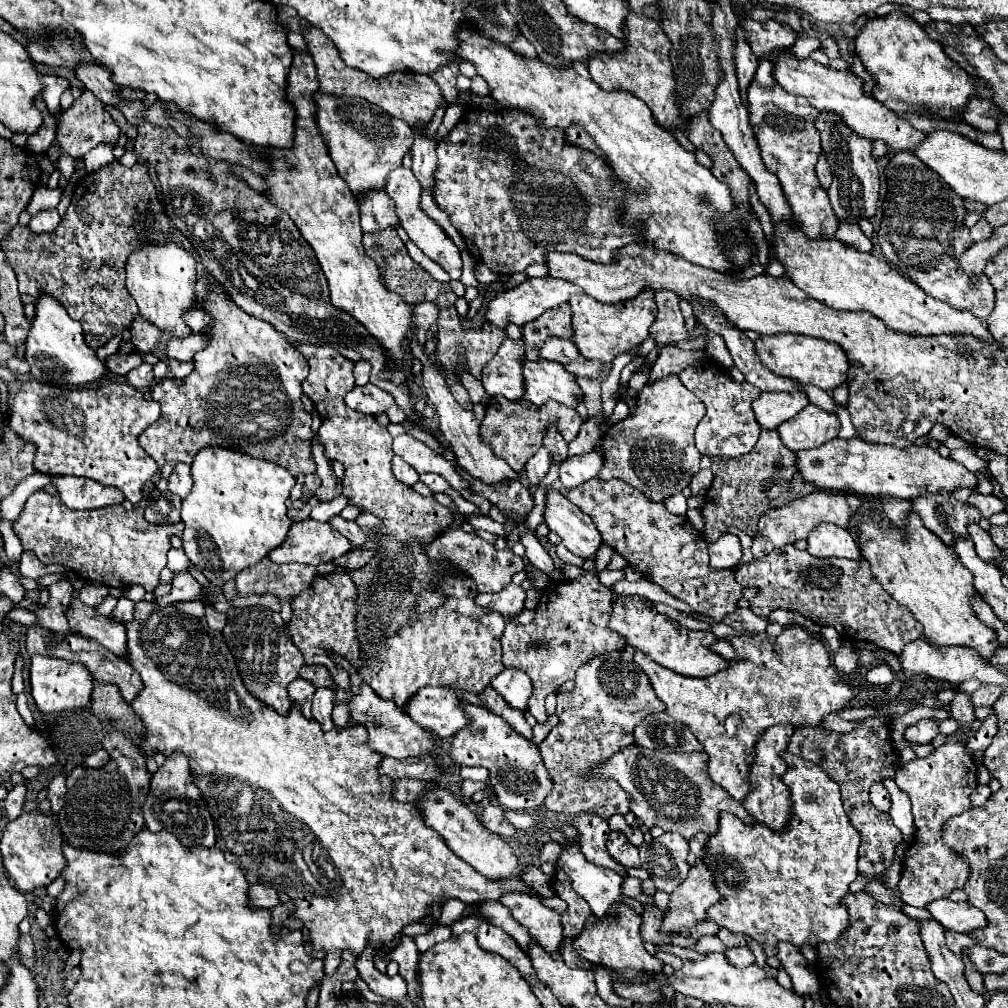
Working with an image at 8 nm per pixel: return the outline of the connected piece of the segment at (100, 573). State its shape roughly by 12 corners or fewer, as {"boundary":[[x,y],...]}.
{"boundary":[[40,490],[24,552],[110,588],[152,592],[170,538],[122,504],[72,510]]}

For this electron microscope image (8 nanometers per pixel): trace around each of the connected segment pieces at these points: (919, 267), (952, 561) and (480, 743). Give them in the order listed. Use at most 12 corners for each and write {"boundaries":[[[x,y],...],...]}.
{"boundaries":[[[910,152],[884,170],[878,242],[924,292],[982,320],[994,288],[960,268],[964,200]],[[916,512],[858,524],[876,580],[934,646],[998,644],[970,608],[972,572]],[[462,702],[468,716],[450,758],[488,768],[506,810],[540,806],[552,778],[538,746],[504,718]]]}

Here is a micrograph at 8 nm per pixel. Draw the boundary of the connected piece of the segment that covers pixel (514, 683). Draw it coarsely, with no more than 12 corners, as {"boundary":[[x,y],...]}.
{"boundary":[[506,666],[492,688],[514,708],[524,710],[532,684],[526,672]]}

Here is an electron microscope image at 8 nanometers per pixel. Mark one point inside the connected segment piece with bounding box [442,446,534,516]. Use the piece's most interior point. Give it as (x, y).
(511, 494)

